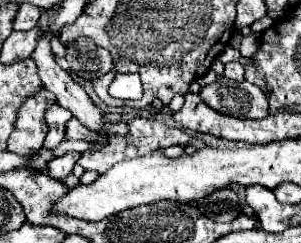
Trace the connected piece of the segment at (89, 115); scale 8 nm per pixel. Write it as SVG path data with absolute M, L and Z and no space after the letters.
M43 35L39 39L37 49L33 51L33 59L39 67L39 77L45 85L45 89L49 89L61 107L69 109L85 127L89 127L91 131L99 131L105 127L105 133L115 133L115 135L127 135L127 125L125 121L119 121L115 125L103 125L103 111L93 105L93 101L89 99L89 95L83 91L83 87L79 83L75 83L69 73L65 73L55 61L53 61L53 53L51 53L51 45L49 39L53 35Z

